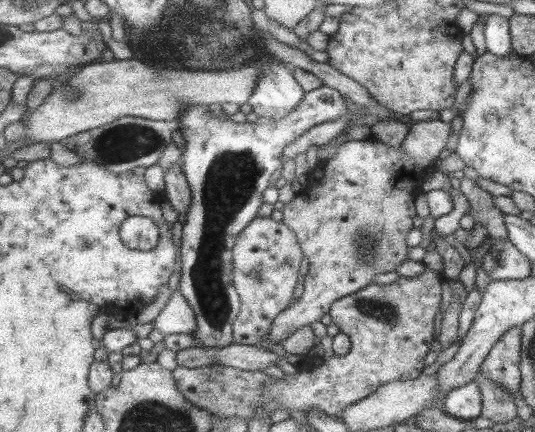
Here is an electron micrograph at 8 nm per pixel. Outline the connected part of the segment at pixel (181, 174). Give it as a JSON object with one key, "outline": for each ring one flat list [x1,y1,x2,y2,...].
{"outline":[[178,160,167,170,166,180,165,199,169,199,179,211,186,215,191,209,193,190,181,160]]}

